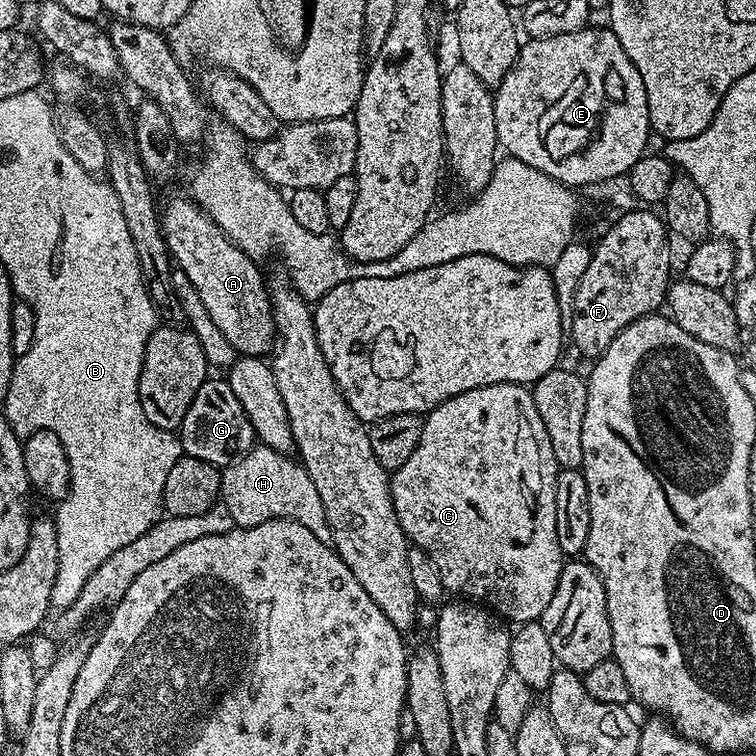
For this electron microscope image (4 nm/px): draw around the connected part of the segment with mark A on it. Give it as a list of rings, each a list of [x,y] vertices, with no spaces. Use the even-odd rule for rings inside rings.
[[[172,196],[163,201],[162,211],[159,213],[160,228],[164,232],[164,241],[168,247],[168,254],[172,257],[175,267],[180,268],[194,282],[194,290],[198,290],[198,298],[202,298],[210,318],[226,334],[230,346],[236,348],[240,356],[267,357],[273,351],[276,340],[276,323],[272,317],[272,301],[269,289],[264,289],[264,276],[253,257],[246,255],[229,236],[212,221],[207,212],[200,209],[195,200],[184,196]]]

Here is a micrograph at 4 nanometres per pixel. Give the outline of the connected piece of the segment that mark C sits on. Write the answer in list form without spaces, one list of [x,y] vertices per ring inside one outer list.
[[[491,384],[466,390],[466,394],[458,394],[454,398],[442,401],[438,407],[424,416],[418,450],[414,450],[414,454],[410,454],[410,458],[406,458],[406,462],[402,462],[402,466],[395,469],[390,476],[394,514],[409,541],[415,547],[426,550],[426,554],[430,554],[430,558],[434,560],[434,566],[438,566],[438,574],[442,574],[445,593],[456,598],[467,598],[472,602],[483,602],[505,621],[516,620],[517,625],[530,624],[539,621],[546,606],[550,606],[550,598],[554,598],[554,586],[558,586],[558,578],[566,563],[566,556],[558,546],[558,526],[554,510],[557,471],[554,449],[550,447],[550,438],[546,438],[546,426],[542,426],[542,418],[538,418],[534,398],[525,385]]]

